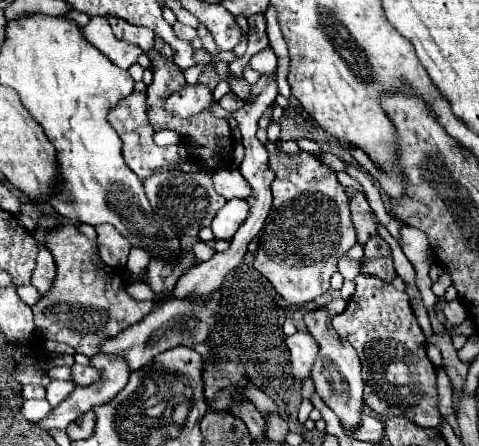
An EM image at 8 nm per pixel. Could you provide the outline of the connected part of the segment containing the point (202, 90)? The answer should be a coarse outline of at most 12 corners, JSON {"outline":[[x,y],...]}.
{"outline":[[186,84],[166,100],[174,116],[190,118],[212,104],[206,84]]}

